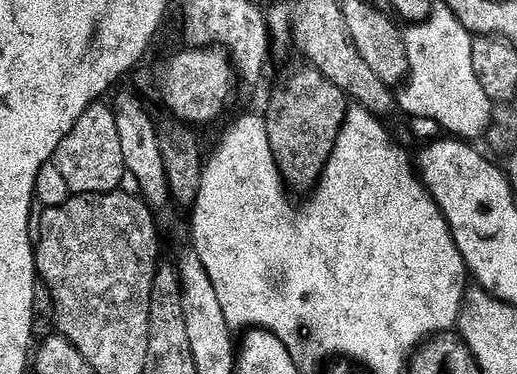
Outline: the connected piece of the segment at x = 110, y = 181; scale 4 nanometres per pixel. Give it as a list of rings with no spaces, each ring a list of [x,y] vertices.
[[[95,103],[86,108],[84,115],[76,119],[72,131],[68,131],[52,158],[52,165],[58,168],[63,183],[74,195],[116,193],[123,188],[122,180],[128,177],[116,115],[109,104],[102,104],[106,103]]]

